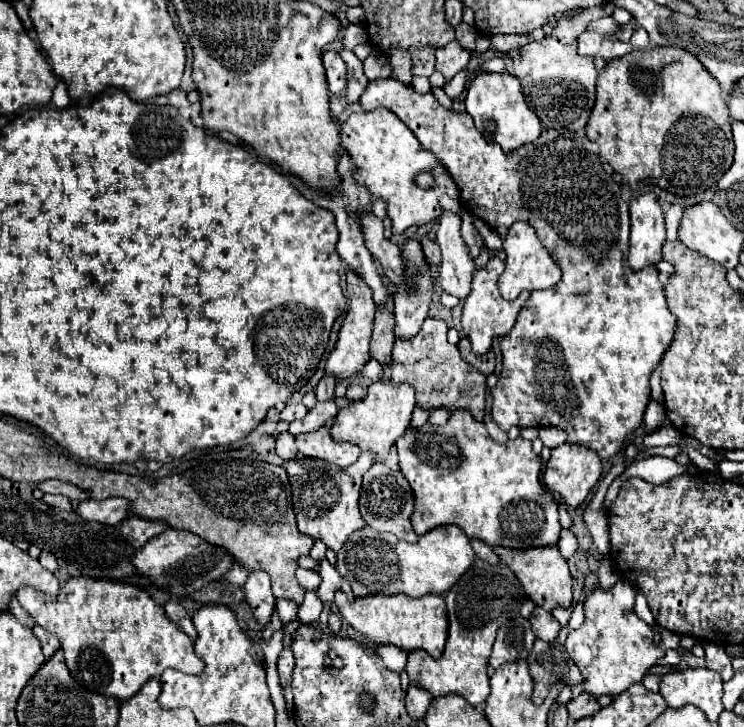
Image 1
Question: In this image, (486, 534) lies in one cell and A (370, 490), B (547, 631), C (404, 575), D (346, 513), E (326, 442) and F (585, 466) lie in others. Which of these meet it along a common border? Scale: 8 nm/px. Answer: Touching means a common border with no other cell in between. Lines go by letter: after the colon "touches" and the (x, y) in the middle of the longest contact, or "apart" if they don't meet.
A: touches (412, 493)
B: apart
C: touches (445, 525)
D: apart
E: apart
F: touches (543, 482)

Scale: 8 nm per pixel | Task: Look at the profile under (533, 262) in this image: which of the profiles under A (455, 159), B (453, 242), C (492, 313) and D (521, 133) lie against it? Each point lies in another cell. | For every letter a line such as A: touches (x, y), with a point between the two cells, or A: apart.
A: touches (544, 247)
B: apart
C: touches (499, 289)
D: apart

